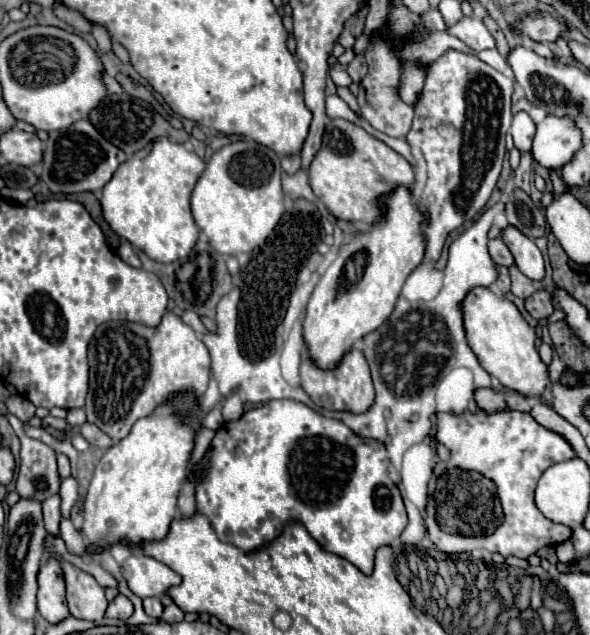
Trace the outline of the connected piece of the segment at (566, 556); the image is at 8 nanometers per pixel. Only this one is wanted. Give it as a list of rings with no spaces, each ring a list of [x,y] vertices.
[[[570,540],[560,542],[556,546],[556,556],[558,556],[560,562],[572,562],[574,560],[574,544]]]

